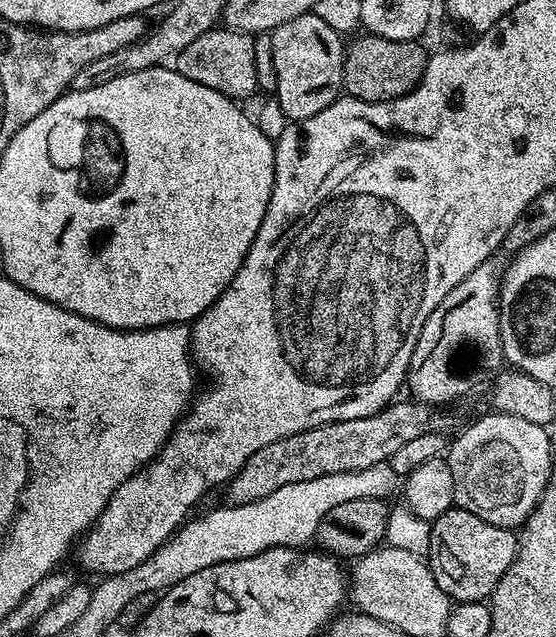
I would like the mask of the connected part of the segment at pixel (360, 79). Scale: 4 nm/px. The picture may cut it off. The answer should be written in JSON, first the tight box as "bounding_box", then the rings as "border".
{"bounding_box":[342,35,428,101],"border":[[[361,35],[349,42],[342,63],[342,84],[345,92],[362,101],[391,101],[417,89],[426,70],[428,49],[418,41],[384,39]]]}

